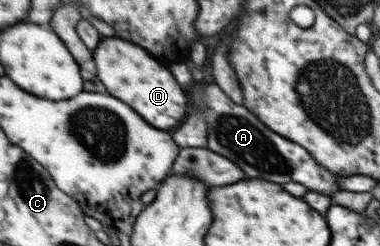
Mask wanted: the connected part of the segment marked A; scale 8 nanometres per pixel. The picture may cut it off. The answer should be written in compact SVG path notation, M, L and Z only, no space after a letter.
M217 85L205 87L203 93L193 93L193 101L195 107L197 105L207 107L205 119L209 127L209 149L237 163L249 177L275 181L275 183L295 181L309 187L311 191L325 195L344 190L336 182L335 177L338 176L321 169L321 165L313 161L313 157L302 145L271 131L251 110L237 105Z

